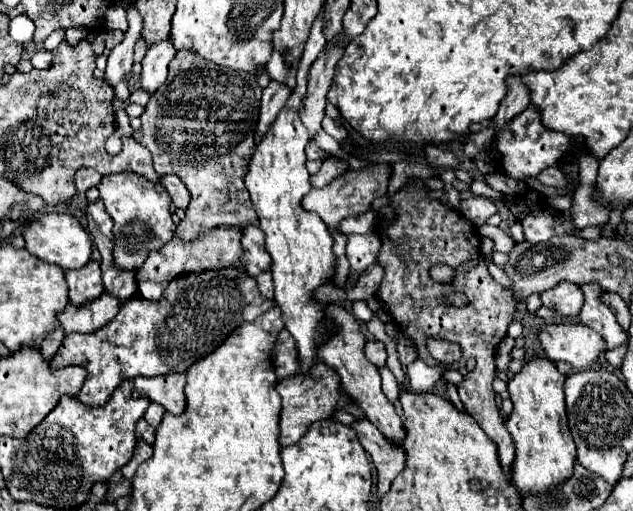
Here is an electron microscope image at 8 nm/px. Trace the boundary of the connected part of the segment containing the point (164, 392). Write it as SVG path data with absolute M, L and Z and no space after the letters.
M165 374L157 378L145 378L137 376L133 388L133 398L149 398L151 402L157 402L165 406L171 414L183 414L185 410L185 374Z

